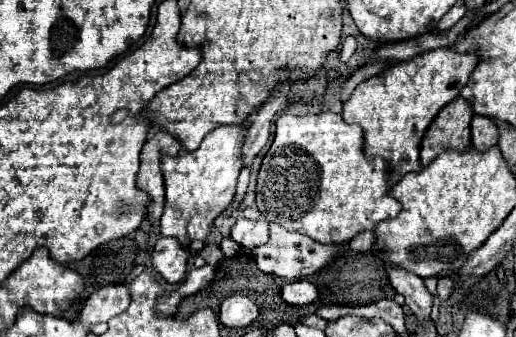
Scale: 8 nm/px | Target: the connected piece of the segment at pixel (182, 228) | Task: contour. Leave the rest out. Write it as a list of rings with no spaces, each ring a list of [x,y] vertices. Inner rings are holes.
[[[219,126],[213,130],[195,152],[181,152],[179,156],[163,156],[161,172],[165,180],[165,210],[161,216],[161,234],[177,238],[181,246],[193,240],[205,240],[213,228],[213,220],[223,214],[235,196],[237,176],[241,170],[241,142],[247,126]]]

